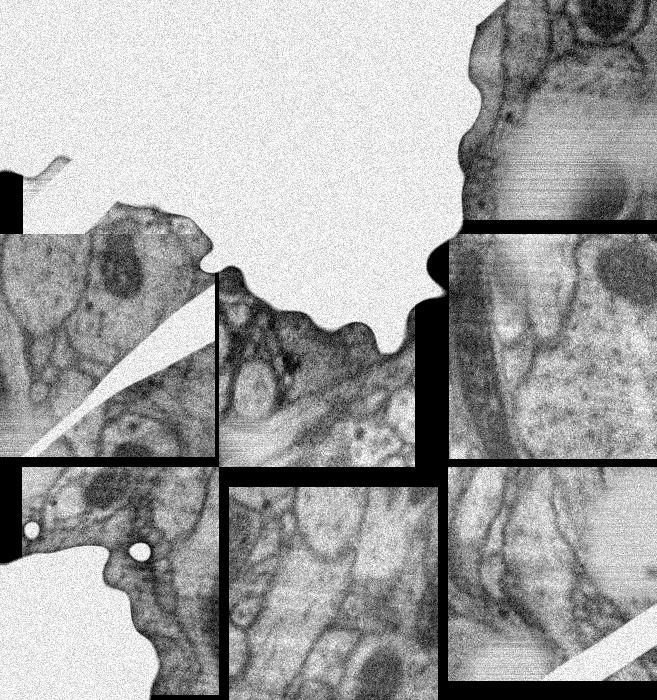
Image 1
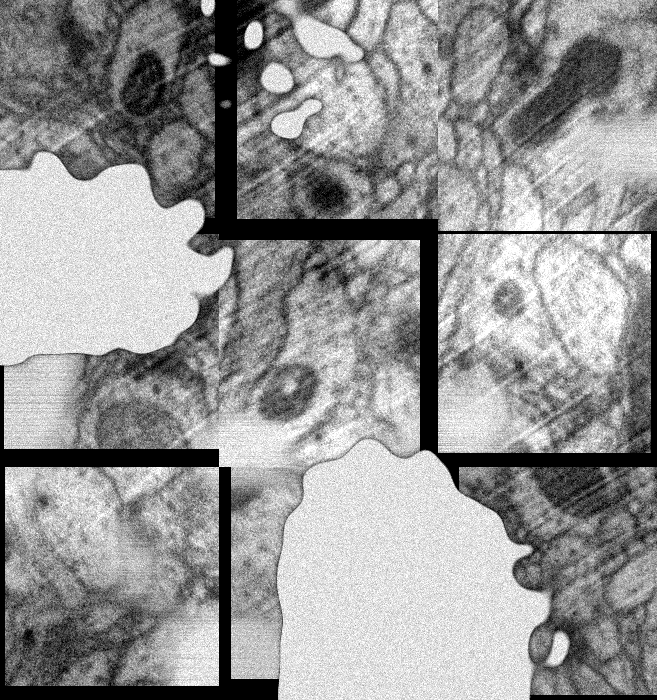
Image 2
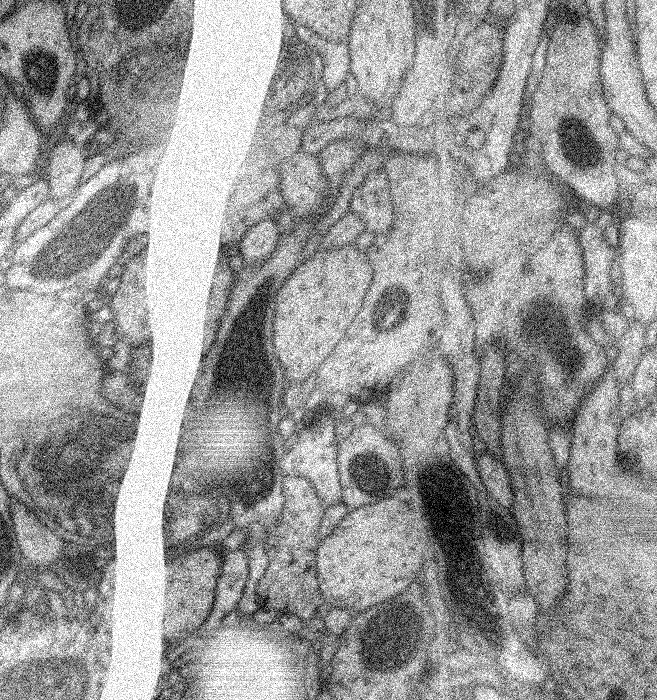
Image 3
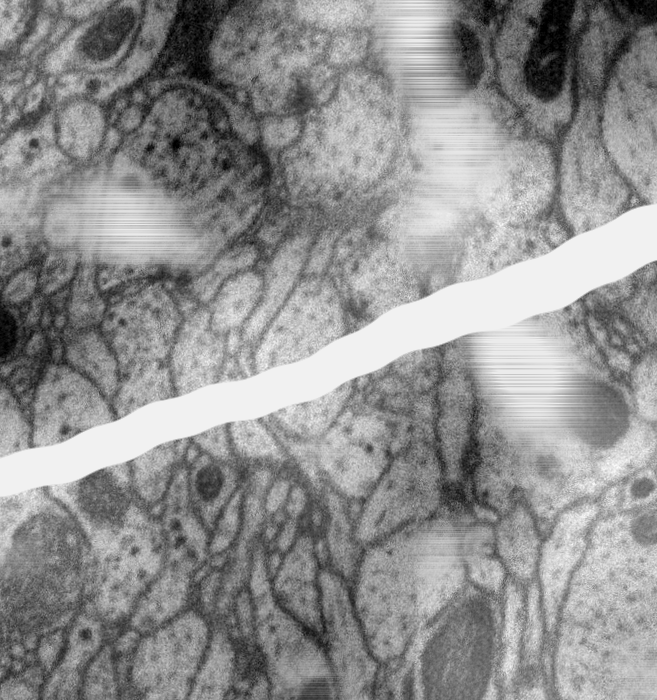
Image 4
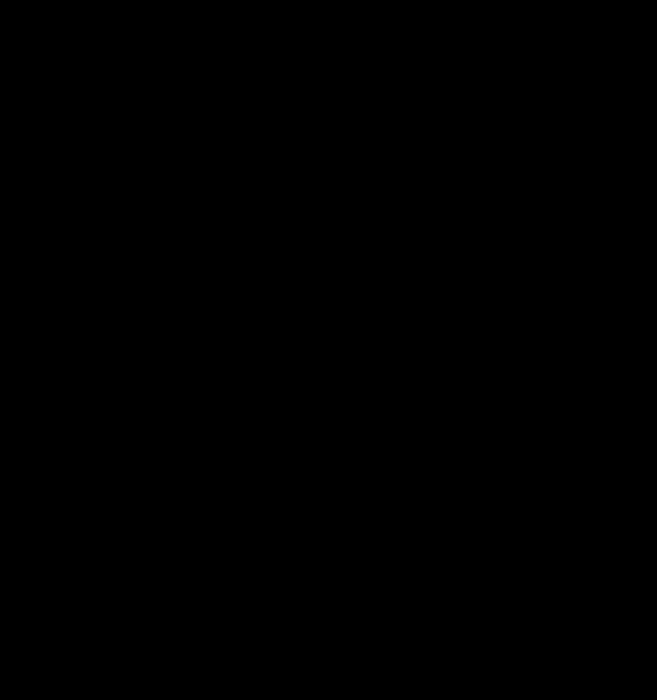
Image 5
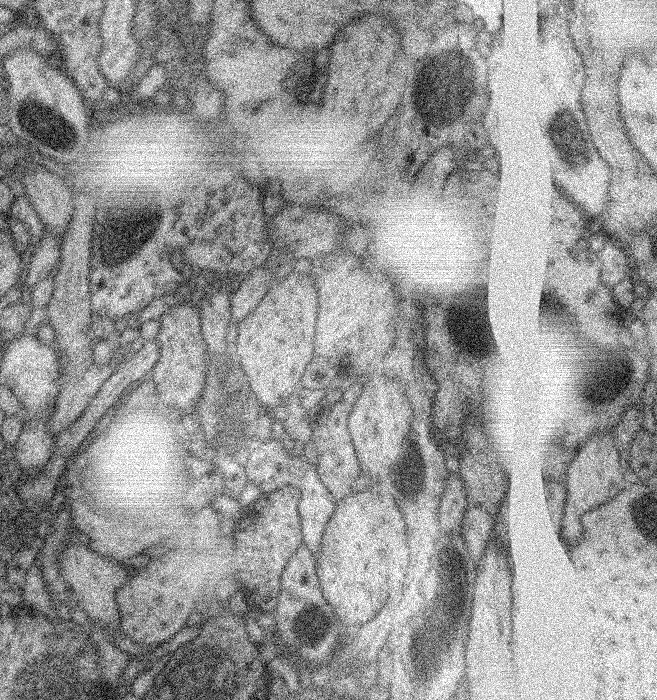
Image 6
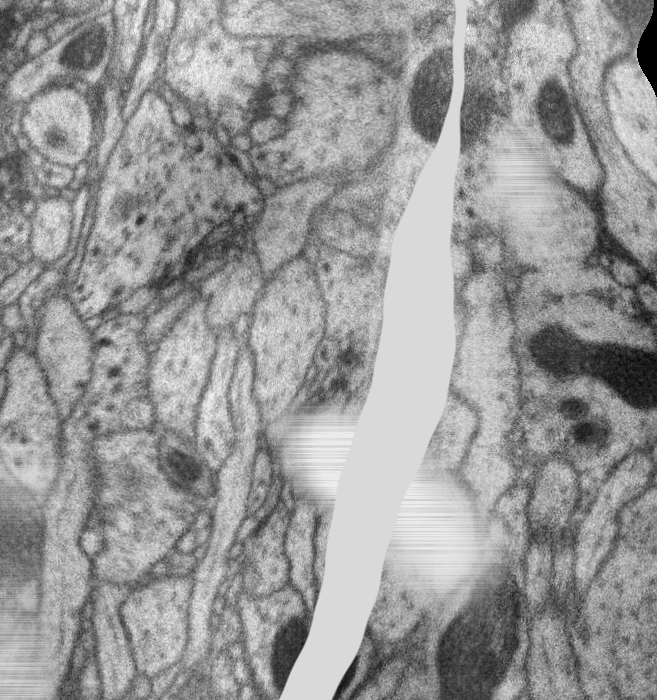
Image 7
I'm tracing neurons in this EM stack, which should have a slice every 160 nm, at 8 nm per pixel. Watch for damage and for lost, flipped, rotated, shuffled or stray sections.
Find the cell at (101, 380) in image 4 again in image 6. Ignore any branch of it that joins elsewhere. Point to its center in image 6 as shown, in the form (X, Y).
(70, 309)

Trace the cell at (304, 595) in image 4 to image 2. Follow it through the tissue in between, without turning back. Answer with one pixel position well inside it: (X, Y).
(429, 114)

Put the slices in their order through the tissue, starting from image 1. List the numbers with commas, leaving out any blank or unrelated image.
1, 3, 2, 6, 7, 4

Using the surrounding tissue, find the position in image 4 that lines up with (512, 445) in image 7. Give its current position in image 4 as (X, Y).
(476, 480)

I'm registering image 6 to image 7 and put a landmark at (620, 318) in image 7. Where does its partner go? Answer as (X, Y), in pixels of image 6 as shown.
(592, 311)

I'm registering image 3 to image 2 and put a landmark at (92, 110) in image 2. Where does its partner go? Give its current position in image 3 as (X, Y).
(99, 139)

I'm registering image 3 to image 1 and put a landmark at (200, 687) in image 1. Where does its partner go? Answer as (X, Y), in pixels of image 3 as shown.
(208, 488)

